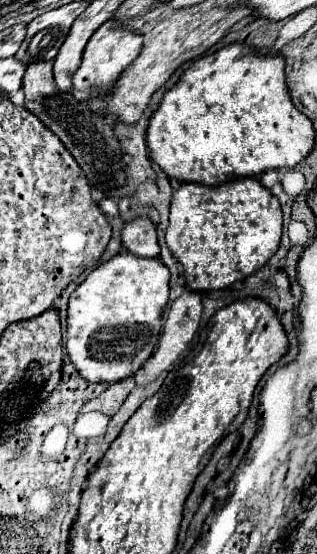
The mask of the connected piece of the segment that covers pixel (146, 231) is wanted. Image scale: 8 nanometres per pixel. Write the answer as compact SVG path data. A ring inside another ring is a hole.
M138 217L130 223L124 223L122 243L132 255L158 257L160 253L160 247L156 241L156 227L146 217Z

